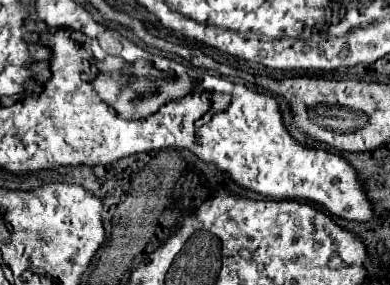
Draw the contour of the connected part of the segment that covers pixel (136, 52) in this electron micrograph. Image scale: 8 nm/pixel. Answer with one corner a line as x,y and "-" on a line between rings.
137,45
125,47
125,53
121,53
121,57
123,57
127,63
131,63
133,59
149,59
149,61
155,61
155,59
151,59
151,57
153,57
151,53
143,53

